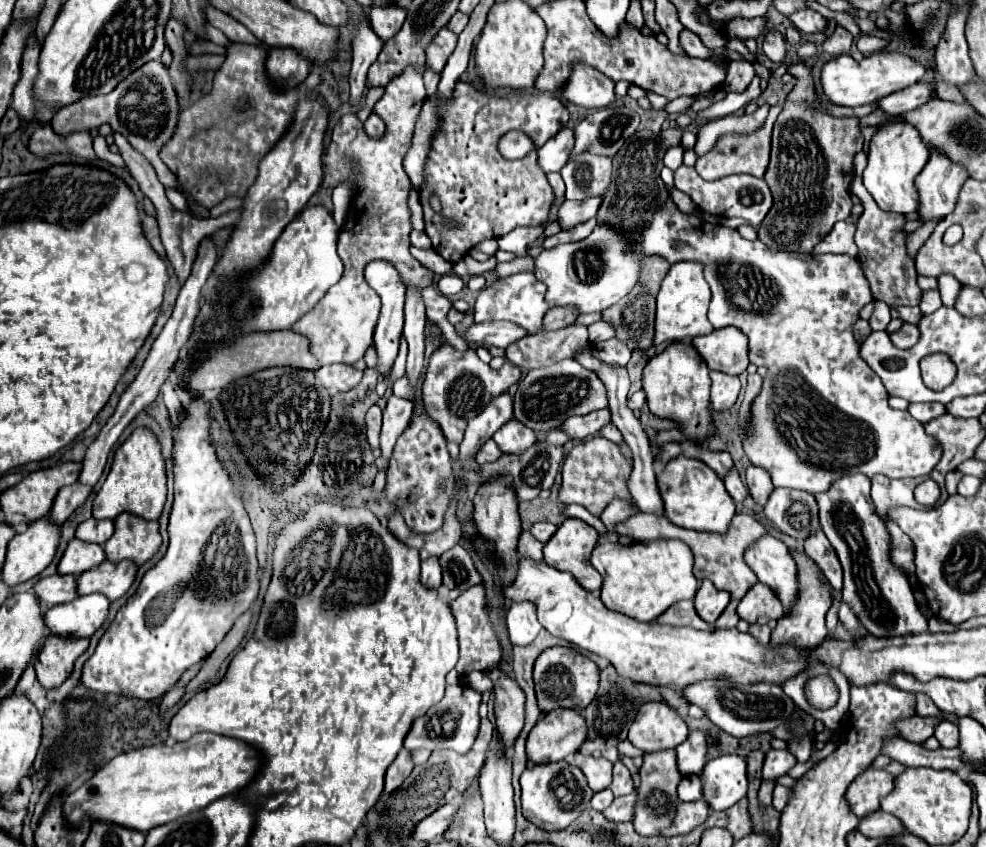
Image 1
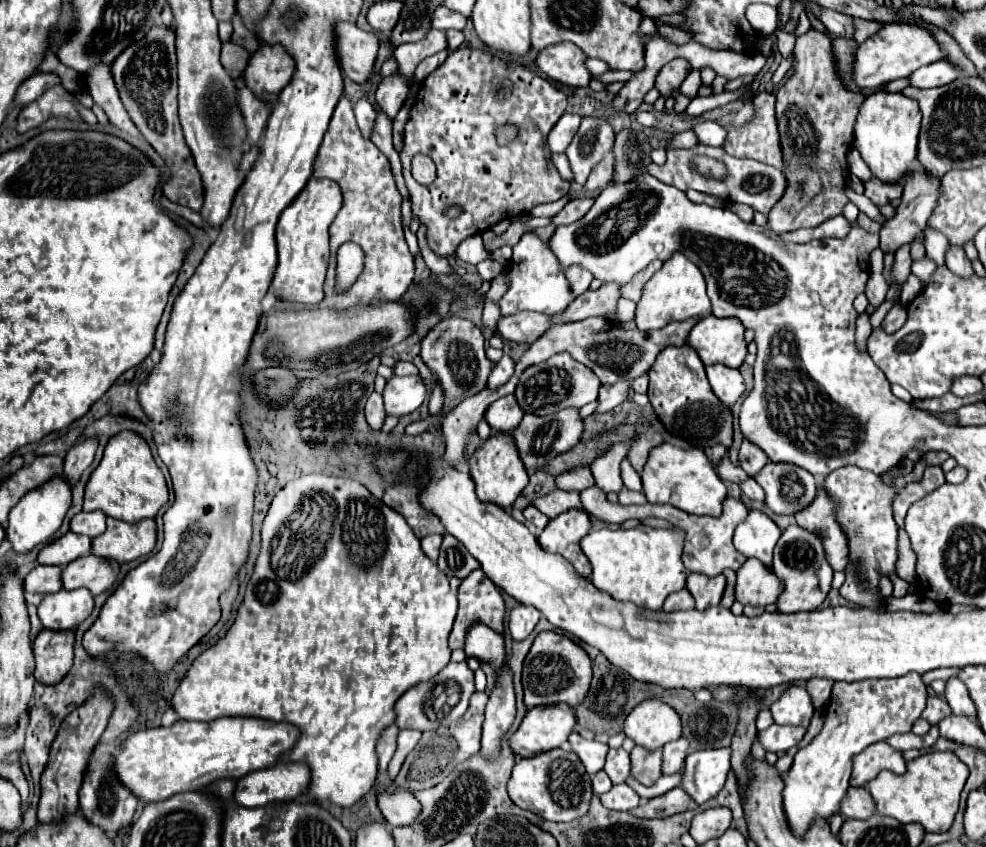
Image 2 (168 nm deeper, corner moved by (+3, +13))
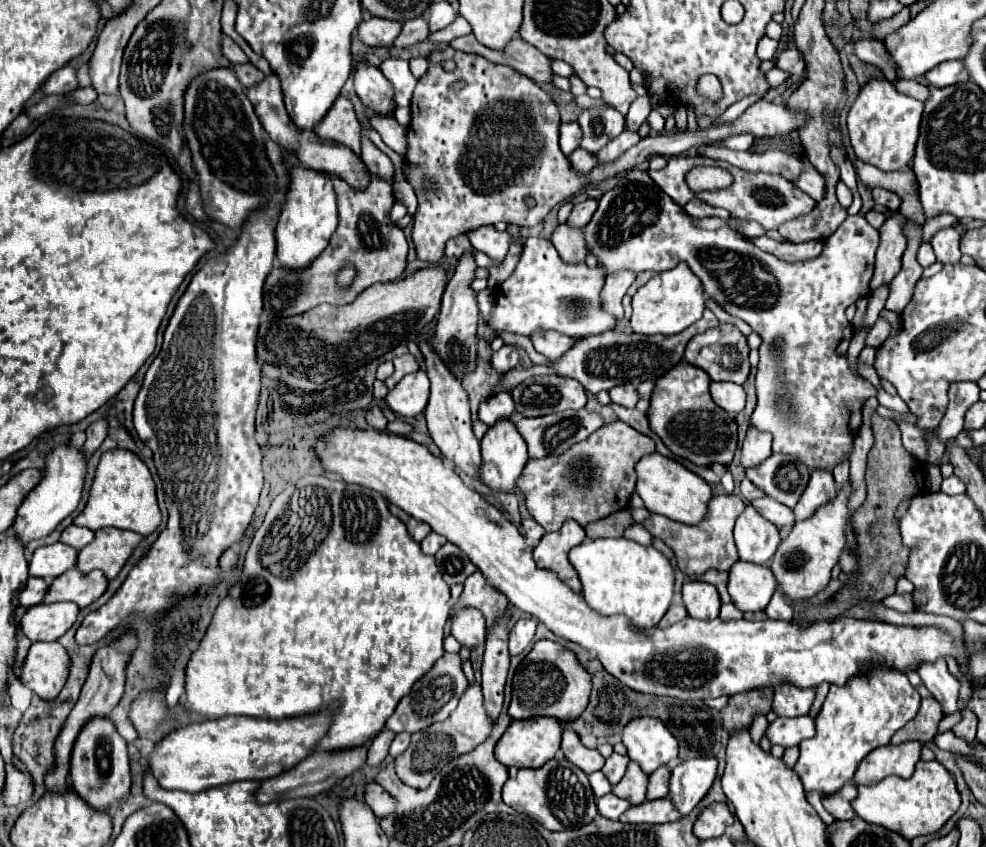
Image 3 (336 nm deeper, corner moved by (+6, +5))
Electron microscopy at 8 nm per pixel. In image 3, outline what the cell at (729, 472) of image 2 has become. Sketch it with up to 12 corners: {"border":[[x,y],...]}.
{"border":[[741,481],[741,495],[745,499],[763,497],[763,493],[749,481]]}

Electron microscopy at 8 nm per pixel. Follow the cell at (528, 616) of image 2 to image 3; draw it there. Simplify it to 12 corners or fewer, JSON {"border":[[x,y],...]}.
{"border":[[519,619],[509,633],[509,653],[521,653],[531,643],[535,619]]}

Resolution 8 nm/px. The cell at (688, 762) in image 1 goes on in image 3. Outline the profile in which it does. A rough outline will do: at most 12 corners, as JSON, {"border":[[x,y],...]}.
{"border":[[671,767],[649,775],[647,799],[670,797]]}

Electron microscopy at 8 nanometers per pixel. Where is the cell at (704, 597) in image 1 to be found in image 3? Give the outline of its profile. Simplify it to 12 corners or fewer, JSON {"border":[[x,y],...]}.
{"border":[[705,581],[683,583],[693,619],[719,617],[719,593]]}

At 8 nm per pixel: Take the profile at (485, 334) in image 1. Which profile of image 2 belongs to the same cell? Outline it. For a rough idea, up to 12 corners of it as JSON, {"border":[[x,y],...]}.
{"border":[[522,311],[500,317],[504,339],[530,345],[550,329],[552,317]]}

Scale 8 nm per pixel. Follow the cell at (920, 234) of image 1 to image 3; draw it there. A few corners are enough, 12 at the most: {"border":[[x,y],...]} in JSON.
{"border":[[881,285],[869,295],[863,327],[877,321],[885,307],[889,285]]}

